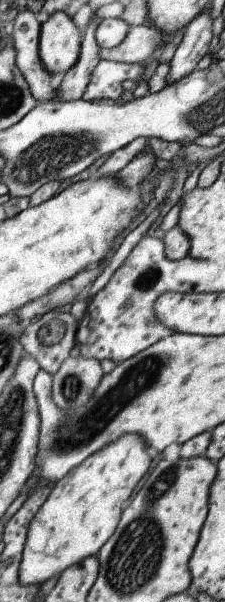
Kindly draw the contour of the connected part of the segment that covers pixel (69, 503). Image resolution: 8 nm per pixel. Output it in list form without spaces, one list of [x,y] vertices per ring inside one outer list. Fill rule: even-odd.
[[[126,433],[126,437],[120,435],[58,479],[28,524],[18,566],[18,583],[39,586],[50,577],[60,575],[66,567],[96,555],[114,533],[122,505],[148,471],[152,456],[138,433]]]

